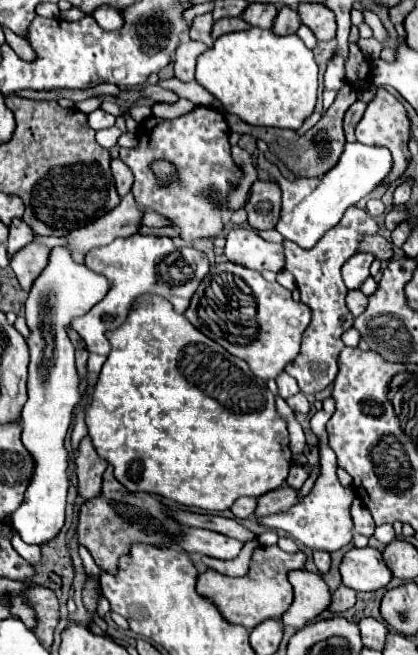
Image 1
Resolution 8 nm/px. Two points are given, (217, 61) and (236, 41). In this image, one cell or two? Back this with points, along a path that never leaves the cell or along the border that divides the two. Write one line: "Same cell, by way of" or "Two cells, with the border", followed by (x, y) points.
Same cell, by way of (218, 62), (232, 62)

